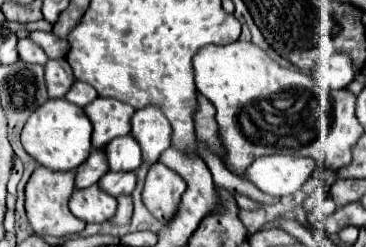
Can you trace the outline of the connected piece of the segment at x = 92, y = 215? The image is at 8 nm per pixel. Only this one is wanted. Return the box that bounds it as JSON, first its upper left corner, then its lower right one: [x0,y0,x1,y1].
[70,185,118,223]

